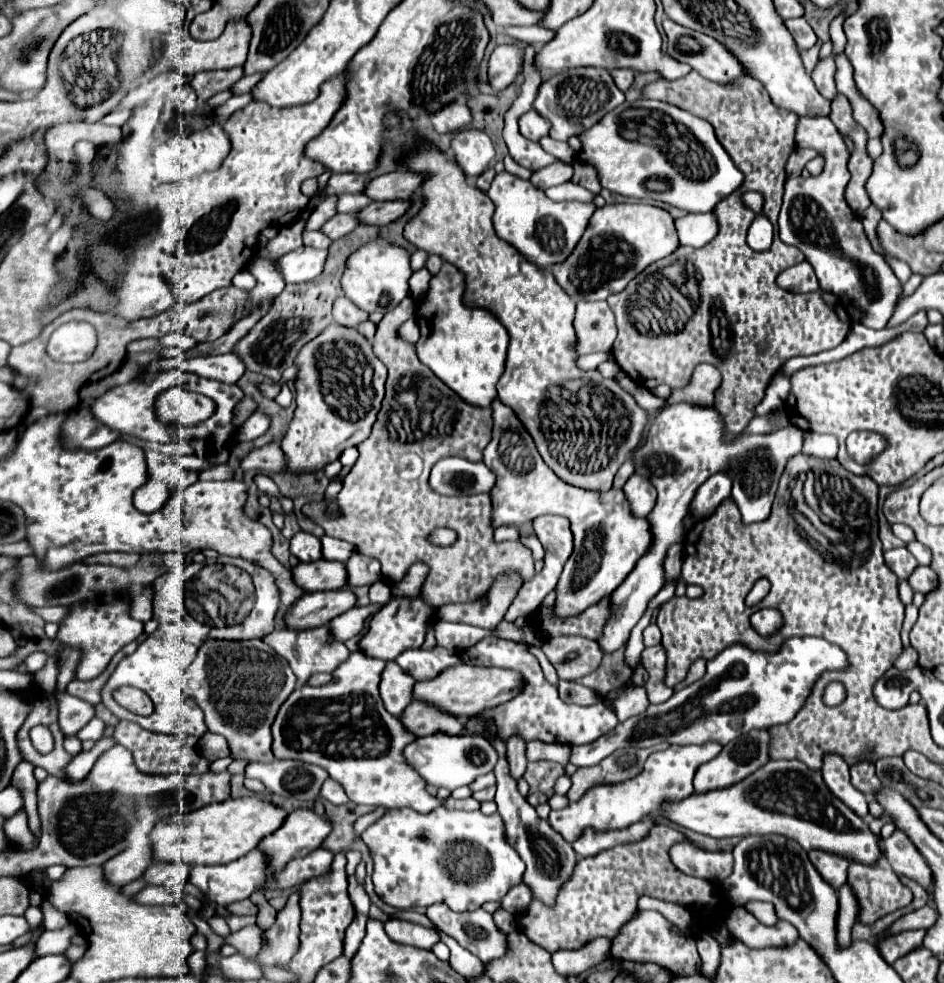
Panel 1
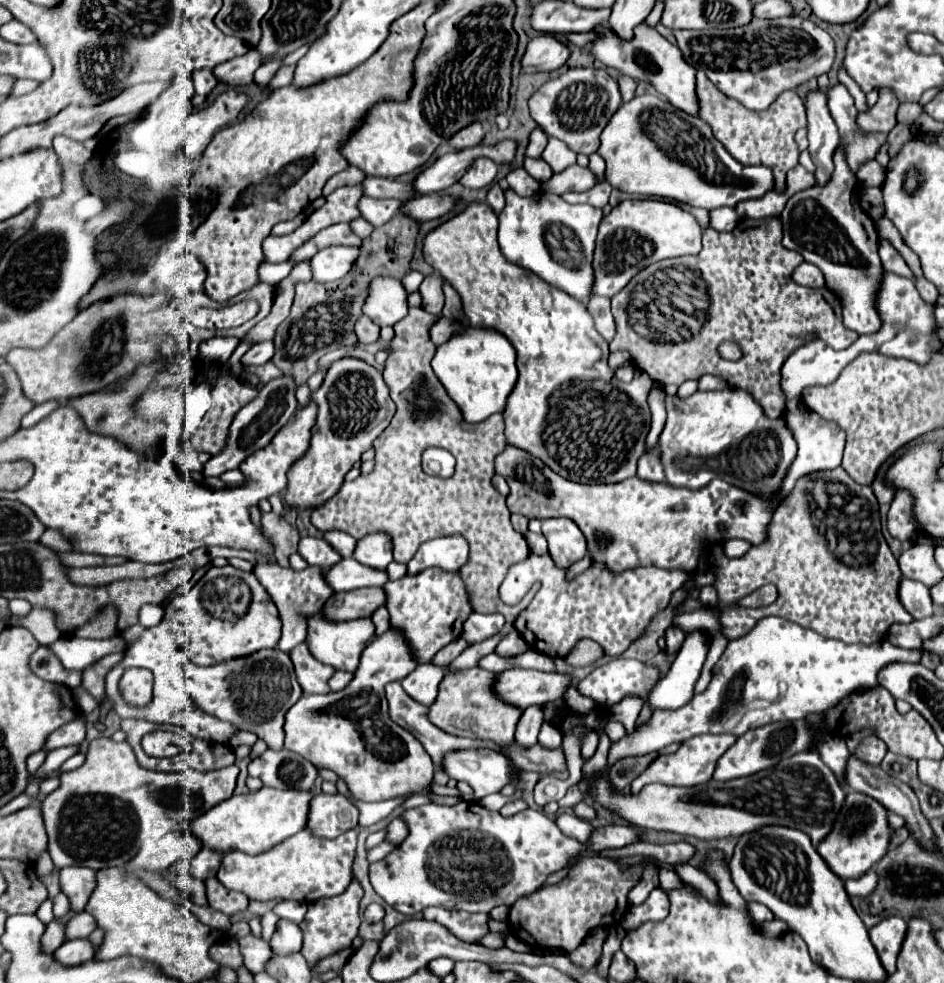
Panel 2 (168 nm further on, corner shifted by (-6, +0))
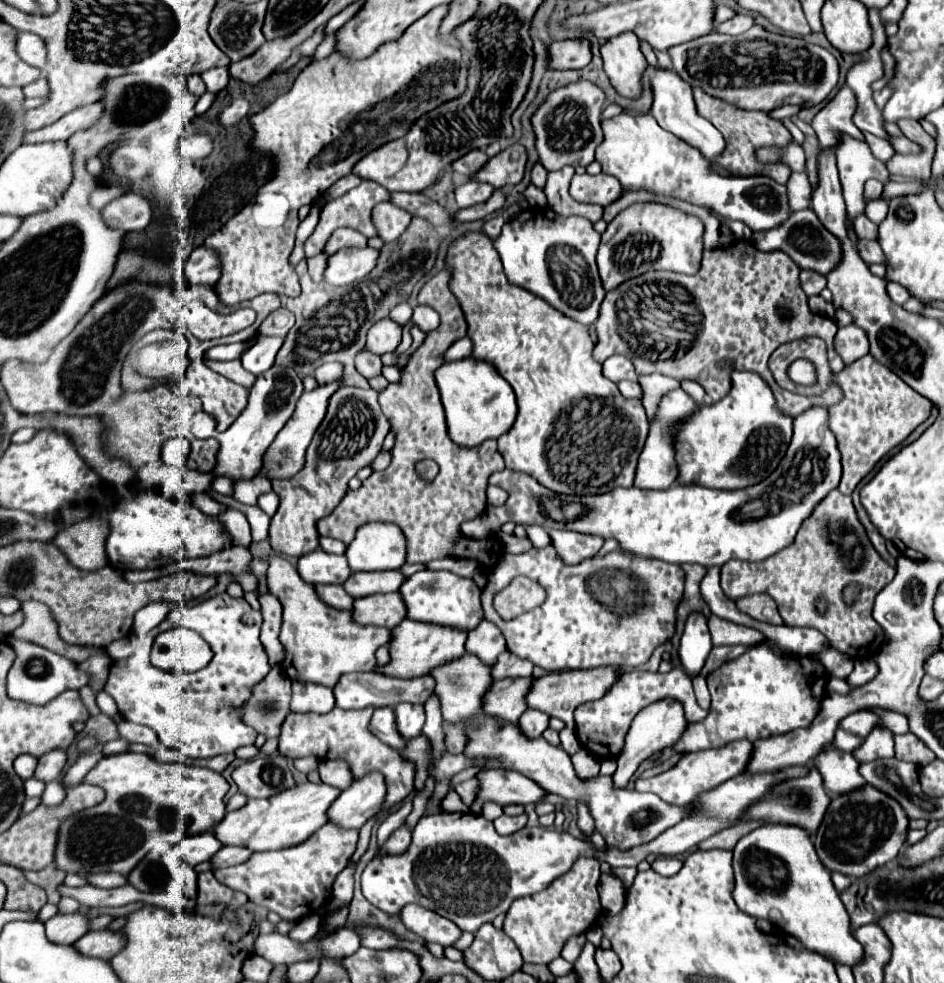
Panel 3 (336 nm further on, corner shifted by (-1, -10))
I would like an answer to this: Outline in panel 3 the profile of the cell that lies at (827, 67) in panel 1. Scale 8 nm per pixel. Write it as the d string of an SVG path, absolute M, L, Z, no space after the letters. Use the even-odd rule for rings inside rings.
M841 135L835 145L839 179L843 185L843 199L847 205L847 215L851 219L863 215L865 197L863 185L867 179L879 179L883 183L889 181L889 171L885 163L881 163L869 149L869 145L851 135Z

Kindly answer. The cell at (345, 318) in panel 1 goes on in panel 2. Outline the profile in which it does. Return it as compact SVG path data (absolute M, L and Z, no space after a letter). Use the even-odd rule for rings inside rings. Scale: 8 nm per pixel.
M362 315L356 323L356 335L360 343L376 343L380 339L380 327Z

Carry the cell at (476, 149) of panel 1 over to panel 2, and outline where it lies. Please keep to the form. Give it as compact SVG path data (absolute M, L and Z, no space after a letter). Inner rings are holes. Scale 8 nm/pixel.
M482 157L466 171L466 175L460 179L460 183L470 189L482 189L482 187L488 187L496 179L496 173L498 173L498 165L494 161Z

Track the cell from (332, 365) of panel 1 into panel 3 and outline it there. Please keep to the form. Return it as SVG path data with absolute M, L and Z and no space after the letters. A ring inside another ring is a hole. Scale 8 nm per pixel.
M341 385L331 395L325 419L321 421L311 447L307 449L303 471L299 471L299 475L291 479L273 481L273 491L281 499L281 505L271 517L269 527L269 541L273 551L301 557L319 547L319 519L327 517L339 505L339 501L347 493L349 479L375 459L387 433L389 421L381 413L377 391Z

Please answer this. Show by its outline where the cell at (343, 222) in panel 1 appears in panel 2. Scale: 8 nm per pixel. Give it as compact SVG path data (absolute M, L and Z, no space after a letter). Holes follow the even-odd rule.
M354 219L352 223L350 223L350 227L352 227L352 231L356 233L356 235L360 235L362 239L364 237L368 237L374 229L372 229L372 225L366 221L366 219Z

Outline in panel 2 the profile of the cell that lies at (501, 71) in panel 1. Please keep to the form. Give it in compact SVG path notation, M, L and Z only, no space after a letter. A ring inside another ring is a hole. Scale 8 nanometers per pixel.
M540 35L528 43L526 55L522 59L522 69L526 73L554 71L560 69L568 61L568 57L570 57L568 45L560 43L552 35Z

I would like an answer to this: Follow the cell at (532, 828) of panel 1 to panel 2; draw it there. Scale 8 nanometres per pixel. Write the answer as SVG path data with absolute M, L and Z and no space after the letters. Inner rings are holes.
M474 667L468 671L452 671L446 673L440 683L440 693L430 707L430 721L450 735L462 735L470 739L490 739L500 747L514 743L514 729L522 715L522 709L510 705L498 697L494 691L496 673L490 673L482 667Z

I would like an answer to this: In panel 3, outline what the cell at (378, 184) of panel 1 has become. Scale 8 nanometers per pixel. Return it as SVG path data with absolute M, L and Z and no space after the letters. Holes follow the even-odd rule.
M513 143L511 147L503 149L495 157L491 157L479 171L475 171L469 179L471 181L485 181L491 183L493 187L503 187L503 185L515 185L523 179L525 171L525 161L527 161L527 151L523 145Z

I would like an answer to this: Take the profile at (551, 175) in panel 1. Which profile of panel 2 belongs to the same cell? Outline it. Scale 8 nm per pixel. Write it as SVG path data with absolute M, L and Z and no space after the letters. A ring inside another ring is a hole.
M572 165L568 169L564 169L562 173L554 173L552 179L542 185L542 189L548 191L548 193L564 195L568 191L588 191L596 183L598 183L598 179L588 167Z

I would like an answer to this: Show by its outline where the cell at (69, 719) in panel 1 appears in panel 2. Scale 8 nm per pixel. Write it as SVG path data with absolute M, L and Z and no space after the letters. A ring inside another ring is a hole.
M72 721L62 725L60 729L56 729L48 739L44 749L46 751L54 751L60 747L68 747L68 745L80 745L86 737L86 725L84 721Z

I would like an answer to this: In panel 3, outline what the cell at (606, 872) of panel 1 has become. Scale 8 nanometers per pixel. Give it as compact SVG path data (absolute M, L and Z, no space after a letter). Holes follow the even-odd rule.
M579 859L573 863L571 871L555 879L551 887L535 895L515 899L511 911L507 911L505 915L503 931L519 947L523 961L547 965L549 961L561 957L561 951L569 941L569 937L583 935L585 931L589 931L599 923L605 911L599 901L597 885L599 885L599 863L595 863L595 859Z

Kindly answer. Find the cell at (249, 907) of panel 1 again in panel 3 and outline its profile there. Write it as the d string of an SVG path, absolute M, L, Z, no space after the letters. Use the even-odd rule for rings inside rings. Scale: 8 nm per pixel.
M205 871L199 875L199 889L197 889L197 905L227 905L227 907L241 907L247 903L243 893L231 891L223 887L213 871Z

